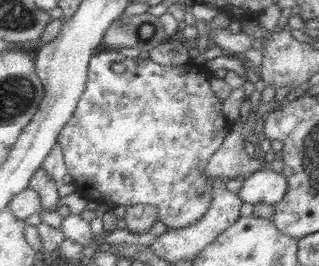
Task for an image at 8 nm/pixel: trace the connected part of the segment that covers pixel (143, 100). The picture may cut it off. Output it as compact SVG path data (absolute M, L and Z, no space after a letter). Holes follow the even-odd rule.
M111 50L109 53L99 52L92 60L90 66L90 80L87 91L83 94L78 111L63 130L61 137L61 145L65 149L70 169L70 179L78 184L78 192L88 201L101 205L112 204L114 207L125 206L127 209L140 204L156 206L160 210L161 220L167 225L168 229L189 227L203 219L205 214L211 210L215 197L215 193L213 193L215 180L207 172L209 164L211 164L215 154L223 147L227 136L233 131L233 122L229 120L229 117L223 111L223 101L213 91L212 77L213 73L209 72L205 67L199 67L199 65L192 63L167 66L157 63L150 57L141 56L134 59L133 57L125 57L123 53L117 50ZM115 63L127 65L127 71L125 73L117 73L117 71L113 70Z

